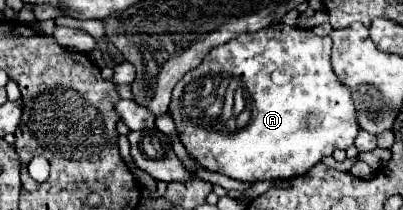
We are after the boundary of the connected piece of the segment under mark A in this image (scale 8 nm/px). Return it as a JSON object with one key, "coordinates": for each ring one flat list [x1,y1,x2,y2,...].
{"coordinates":[[285,23,270,25,267,29,261,29,257,33,253,33,253,35,237,35,237,39,231,39,231,43,223,43,219,47,213,47,213,51,209,51,209,55,205,55,205,59,201,61,201,65,195,67,193,71,187,71,187,75,183,75,183,79,175,85,173,97,171,97,169,115,175,121,175,127,179,131,181,143,185,145,185,149,189,151,189,155,199,165,203,165,209,171,217,171,217,173,223,173,223,175,233,177,237,181,243,181,243,183,271,181,271,179,279,179,279,177,305,175,323,157,333,155,335,149,347,149,347,147,351,147,353,141,355,141,355,137,357,137,357,133,361,131,361,127,357,123,355,103,351,99,351,89,345,87,337,79,337,75,335,75,335,71,331,67,331,39,329,37,317,37,311,29,289,27]]}

